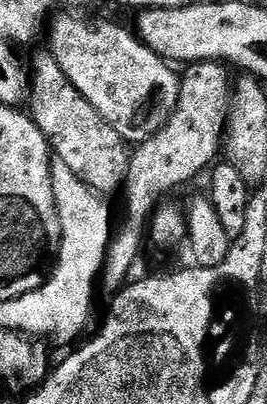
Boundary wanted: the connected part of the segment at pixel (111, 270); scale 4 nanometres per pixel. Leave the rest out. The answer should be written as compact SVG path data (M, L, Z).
M196 62L187 65L185 70L186 75L183 73L178 83L178 103L172 116L164 124L164 128L160 128L160 132L156 132L148 140L137 143L133 147L124 183L126 203L122 206L122 223L119 226L117 223L113 227L100 275L101 285L106 285L110 292L117 292L127 285L131 277L130 269L137 264L138 253L142 250L142 234L144 238L154 211L163 201L162 194L192 181L197 174L205 175L219 161L223 153L226 117L230 115L232 97L232 78L230 82L229 74L231 71L220 62Z

